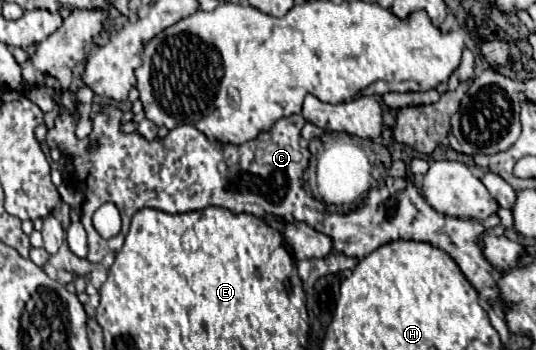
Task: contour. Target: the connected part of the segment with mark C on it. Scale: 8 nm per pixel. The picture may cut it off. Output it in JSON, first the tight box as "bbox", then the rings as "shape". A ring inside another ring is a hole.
{"bbox":[47,91,499,301],"shape":[[[63,91],[61,111],[55,119],[55,127],[47,133],[47,145],[51,149],[59,147],[63,155],[69,157],[75,169],[71,175],[71,185],[85,195],[81,205],[81,223],[87,231],[87,261],[91,263],[101,263],[107,253],[117,253],[121,249],[131,217],[143,207],[155,207],[165,213],[187,213],[215,205],[233,213],[253,213],[263,219],[279,217],[285,223],[309,223],[317,231],[331,235],[337,253],[345,253],[357,259],[363,259],[381,245],[397,239],[425,241],[447,251],[485,301],[497,297],[499,293],[495,287],[499,271],[493,269],[491,263],[483,257],[483,247],[479,243],[479,235],[485,231],[485,227],[479,221],[437,213],[423,199],[421,191],[407,179],[397,179],[387,185],[387,197],[381,201],[367,197],[361,207],[345,215],[329,213],[323,203],[307,195],[303,183],[299,181],[303,179],[309,163],[309,149],[299,145],[299,133],[305,125],[301,115],[279,119],[267,133],[259,133],[255,141],[245,141],[243,145],[211,141],[195,125],[179,125],[171,129],[167,137],[147,141],[139,133],[123,133],[123,111],[117,105],[105,105],[93,117],[91,135],[77,139],[73,115],[75,103],[75,93]],[[91,141],[99,141],[97,151],[89,151]],[[107,201],[117,205],[123,219],[121,233],[111,239],[103,239],[91,223],[93,213]]]}

